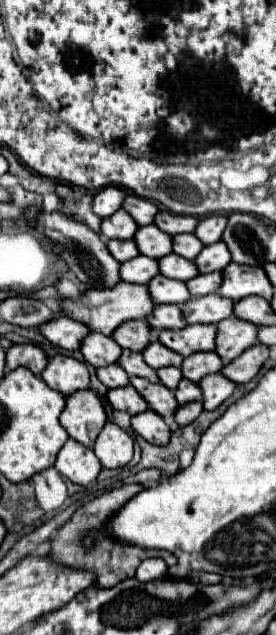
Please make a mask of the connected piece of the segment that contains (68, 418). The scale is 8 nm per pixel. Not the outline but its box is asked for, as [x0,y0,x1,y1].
[59,389,107,447]

